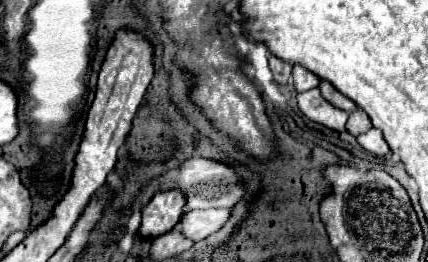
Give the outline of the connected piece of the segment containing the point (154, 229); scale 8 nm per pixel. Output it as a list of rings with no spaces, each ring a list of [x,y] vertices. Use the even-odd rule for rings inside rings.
[[[178,188],[158,192],[152,202],[142,208],[140,234],[146,238],[156,238],[170,228],[174,228],[182,218],[182,208],[186,204],[186,194]]]

